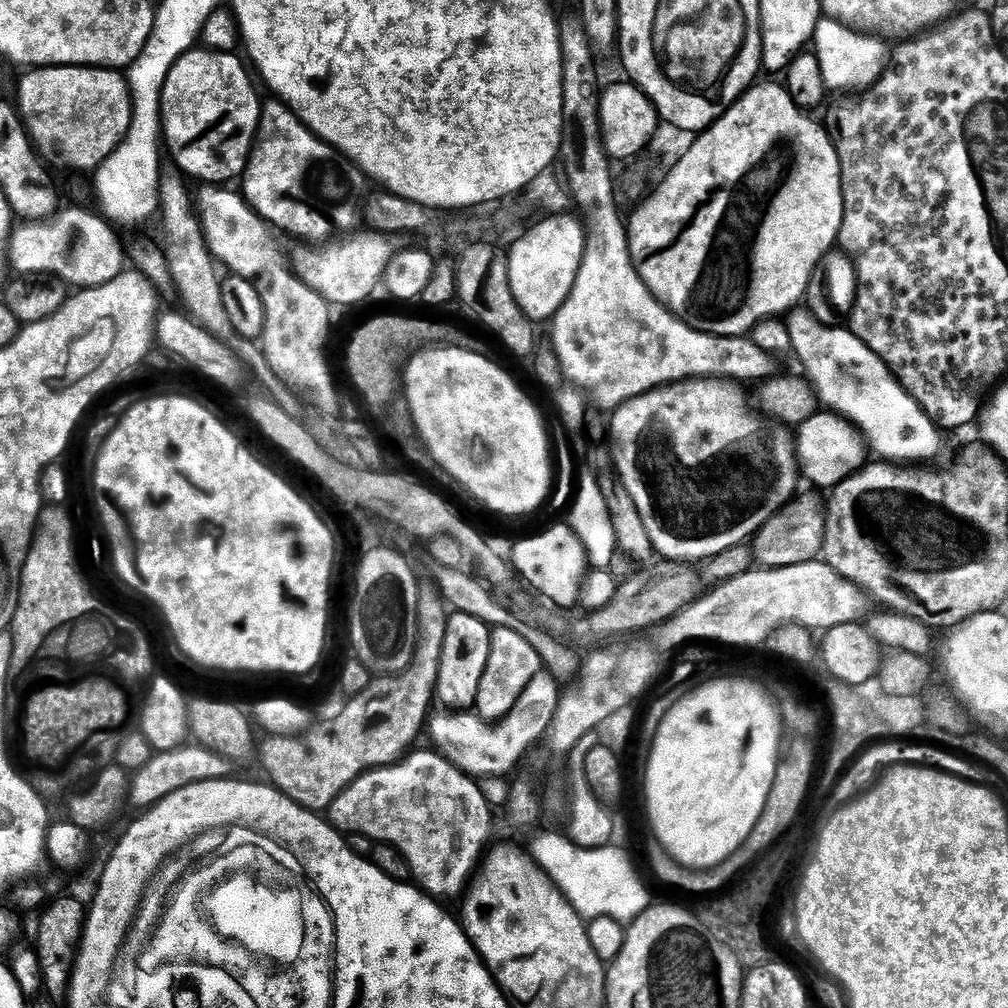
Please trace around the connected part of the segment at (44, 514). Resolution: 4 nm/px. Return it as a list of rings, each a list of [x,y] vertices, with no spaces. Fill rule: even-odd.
[[[61,506],[41,507],[20,575],[20,601],[10,629],[12,661],[8,672],[16,672],[16,680],[20,680],[28,668],[36,668],[36,648],[44,644],[44,636],[52,636],[60,624],[68,624],[68,620],[76,620],[84,612],[96,612],[96,600],[86,597],[79,575],[72,569],[70,514]]]

